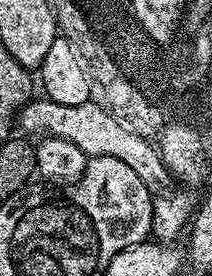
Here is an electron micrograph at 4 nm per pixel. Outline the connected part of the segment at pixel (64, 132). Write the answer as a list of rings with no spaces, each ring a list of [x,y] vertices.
[[[33,98],[21,110],[18,128],[19,131],[21,128],[24,132],[37,132],[37,137],[40,138],[66,138],[66,142],[74,142],[74,146],[78,146],[78,150],[85,152],[89,158],[118,158],[118,162],[126,162],[126,166],[130,166],[130,170],[134,170],[134,174],[138,174],[138,178],[142,178],[142,182],[146,182],[146,186],[153,190],[163,189],[163,184],[169,183],[168,167],[161,159],[157,145],[149,137],[139,136],[134,130],[128,129],[121,120],[112,117],[100,104],[89,102],[82,106],[62,106],[47,98]]]

